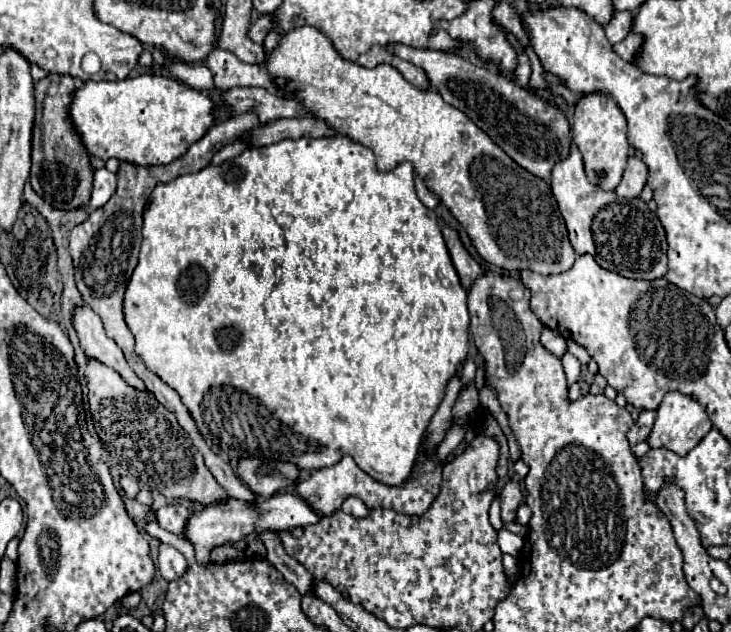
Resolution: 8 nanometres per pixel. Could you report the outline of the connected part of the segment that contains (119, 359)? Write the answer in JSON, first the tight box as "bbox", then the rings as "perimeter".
{"bbox":[73,305,145,391],"perimeter":[[[81,305],[73,309],[73,327],[77,331],[81,349],[85,351],[87,357],[113,367],[131,387],[145,391],[143,381],[131,371],[131,367],[123,357],[123,351],[117,347],[113,339],[107,337],[101,317],[89,305]]]}

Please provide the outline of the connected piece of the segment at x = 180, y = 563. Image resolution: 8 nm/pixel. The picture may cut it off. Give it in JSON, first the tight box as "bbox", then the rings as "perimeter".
{"bbox":[159,545,187,581],"perimeter":[[[171,545],[159,547],[159,571],[163,579],[173,581],[179,579],[187,571],[187,559]]]}

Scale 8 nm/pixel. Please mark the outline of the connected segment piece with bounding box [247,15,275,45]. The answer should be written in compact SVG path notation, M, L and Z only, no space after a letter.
M261 15L261 17L249 27L247 35L249 35L251 41L255 41L255 43L261 45L263 39L265 39L265 35L267 35L267 31L269 31L273 25L275 25L275 21L273 21L269 15Z

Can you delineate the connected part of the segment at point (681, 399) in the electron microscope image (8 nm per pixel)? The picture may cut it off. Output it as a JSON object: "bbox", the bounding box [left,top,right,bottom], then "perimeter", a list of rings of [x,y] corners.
{"bbox":[647,391,711,455],"perimeter":[[[671,391],[665,395],[661,407],[657,409],[657,419],[653,425],[653,433],[649,435],[647,443],[651,447],[663,447],[669,449],[677,455],[687,455],[693,447],[697,447],[697,443],[711,431],[711,423],[709,417],[705,413],[705,409],[689,395],[683,395],[679,391]]]}

